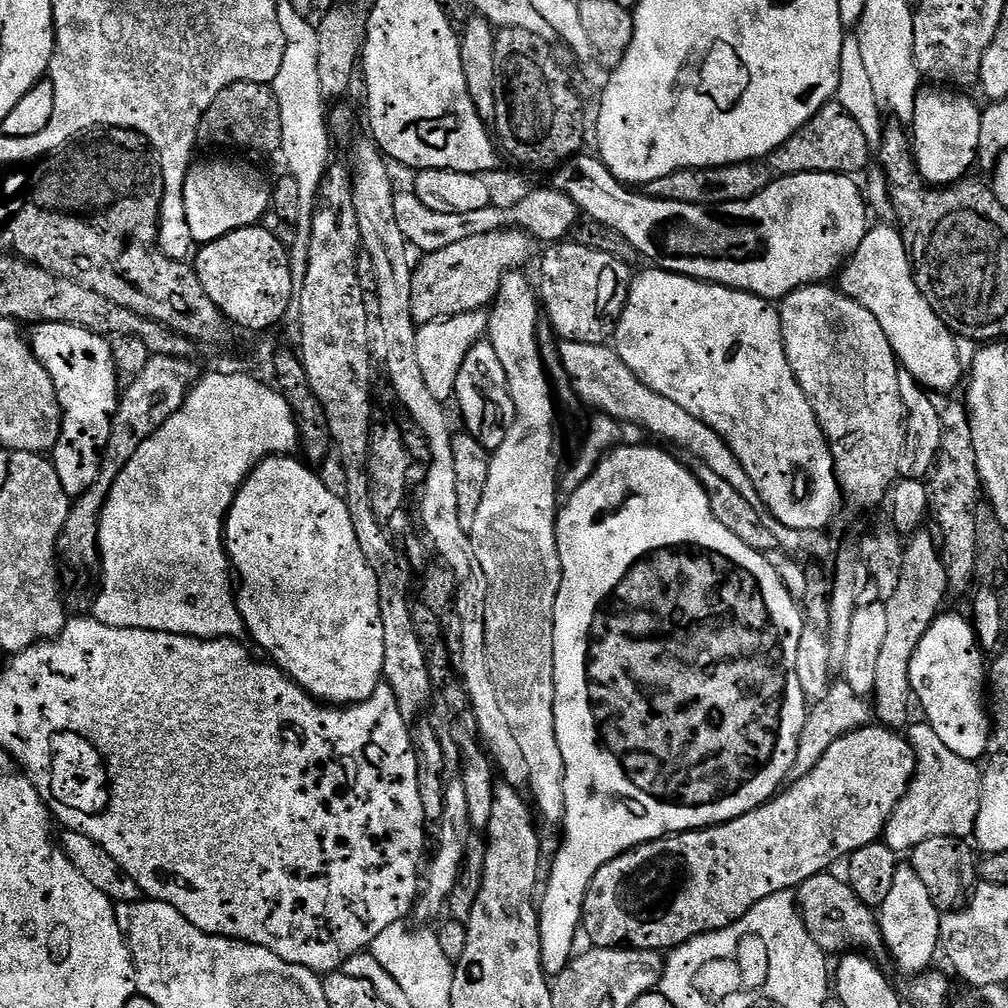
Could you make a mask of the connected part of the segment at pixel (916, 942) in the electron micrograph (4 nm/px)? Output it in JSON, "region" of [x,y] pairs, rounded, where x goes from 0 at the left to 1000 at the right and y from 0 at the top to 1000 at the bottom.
{"region":[[[904,859],[890,860],[887,879],[871,903],[873,925],[877,929],[880,947],[889,951],[889,956],[900,966],[912,966],[926,959],[925,951],[931,948],[933,939],[933,902],[927,899],[915,871]]]}

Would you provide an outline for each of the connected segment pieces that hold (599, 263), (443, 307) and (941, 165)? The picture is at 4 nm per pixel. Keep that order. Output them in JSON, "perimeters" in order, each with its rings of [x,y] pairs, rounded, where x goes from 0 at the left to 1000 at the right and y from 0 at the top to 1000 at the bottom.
{"perimeters":[[[[568,240],[549,241],[536,258],[534,294],[542,307],[546,324],[557,338],[599,341],[611,332],[611,323],[623,298],[629,270],[613,256]]],[[[502,225],[496,230],[471,233],[450,244],[420,255],[409,267],[407,300],[414,322],[444,317],[459,310],[483,307],[492,297],[498,276],[506,269],[519,267],[528,254],[530,238],[523,230]]],[[[917,85],[909,93],[907,117],[903,120],[906,156],[913,175],[923,185],[939,186],[951,182],[969,162],[974,109],[958,95],[937,85]]]]}

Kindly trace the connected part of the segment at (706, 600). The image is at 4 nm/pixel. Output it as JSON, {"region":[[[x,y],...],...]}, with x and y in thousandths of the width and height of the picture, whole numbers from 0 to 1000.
{"region":[[[639,440],[608,443],[573,486],[559,497],[552,513],[552,537],[560,568],[550,601],[550,685],[552,727],[560,753],[562,808],[558,818],[560,833],[558,829],[552,843],[552,854],[542,873],[544,882],[534,893],[536,949],[544,966],[563,960],[568,951],[571,925],[573,929],[579,911],[579,889],[589,867],[618,845],[635,837],[657,833],[664,827],[718,817],[761,798],[782,774],[782,765],[788,760],[804,705],[791,670],[792,637],[800,622],[795,600],[782,588],[771,567],[771,561],[765,560],[759,549],[740,542],[736,534],[728,534],[728,530],[724,530],[724,526],[720,526],[720,522],[704,510],[704,498],[698,484],[674,455],[670,456],[655,444],[642,444]]]}

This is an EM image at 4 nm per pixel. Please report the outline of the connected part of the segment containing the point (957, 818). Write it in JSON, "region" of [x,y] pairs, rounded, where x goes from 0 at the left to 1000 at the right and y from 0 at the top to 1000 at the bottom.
{"region":[[[906,717],[899,726],[909,749],[909,767],[905,769],[899,788],[885,805],[875,830],[875,835],[890,847],[904,846],[911,835],[919,835],[919,831],[944,829],[947,833],[956,833],[963,830],[968,824],[970,800],[974,796],[976,768],[973,759],[967,754],[950,752],[921,717],[912,717]]]}

